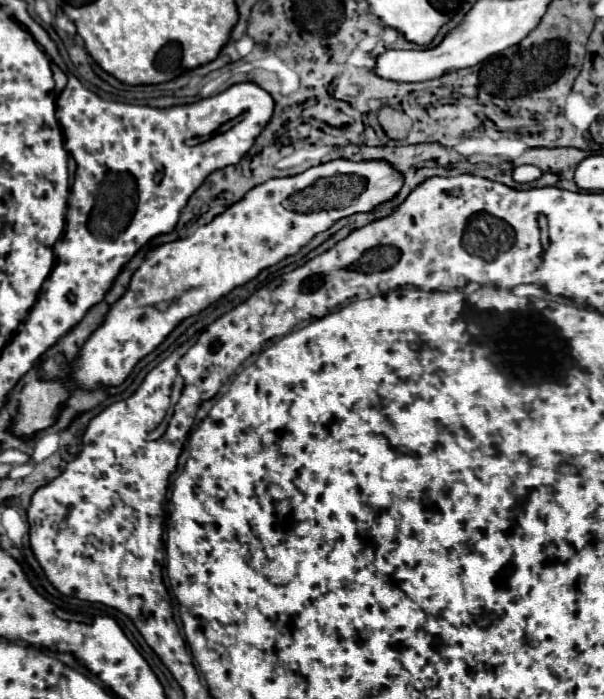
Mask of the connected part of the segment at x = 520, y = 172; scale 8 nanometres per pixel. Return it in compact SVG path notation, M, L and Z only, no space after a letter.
M521 165L515 167L513 171L513 179L515 183L531 183L535 179L539 179L543 173L539 173L539 169L535 169L535 165Z

